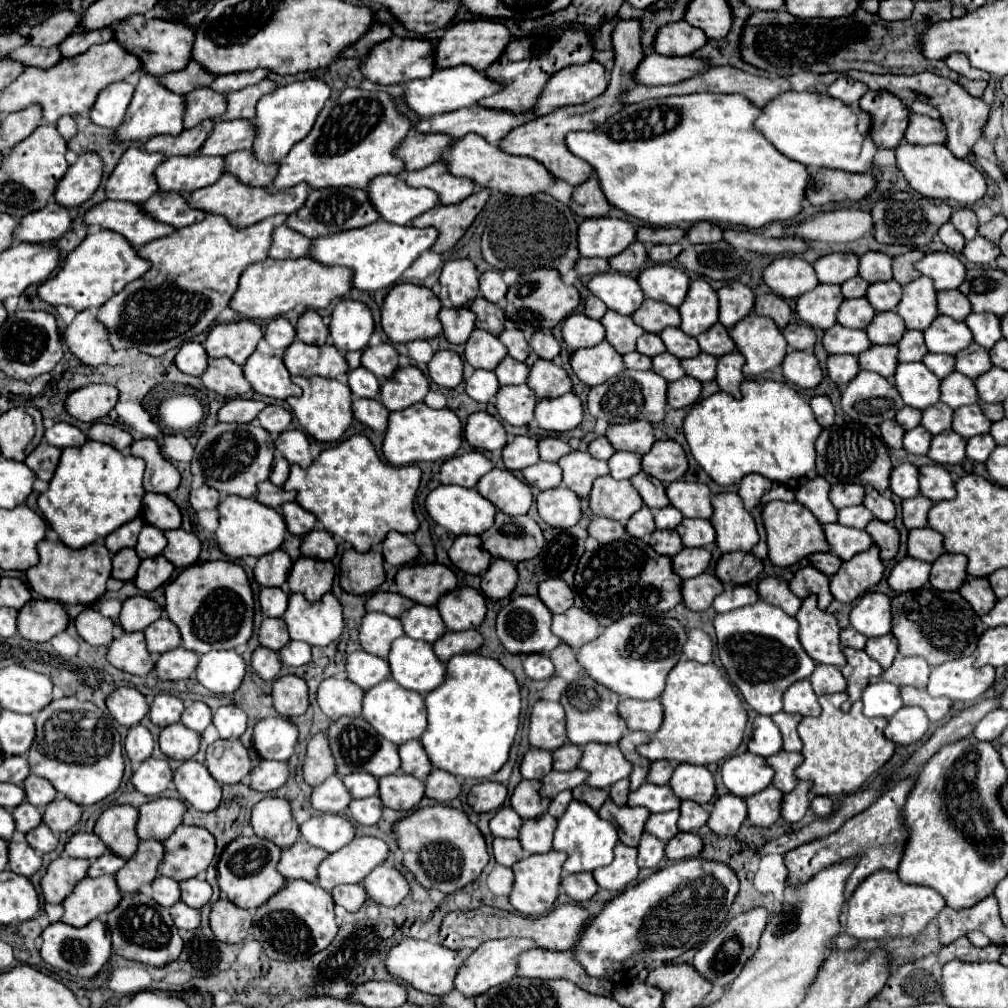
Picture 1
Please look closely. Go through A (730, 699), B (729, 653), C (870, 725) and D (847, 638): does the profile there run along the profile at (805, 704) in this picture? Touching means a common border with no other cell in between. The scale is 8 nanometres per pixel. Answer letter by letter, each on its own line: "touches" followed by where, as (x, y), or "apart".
A: apart
B: touches (788, 688)
C: touches (819, 713)
D: apart

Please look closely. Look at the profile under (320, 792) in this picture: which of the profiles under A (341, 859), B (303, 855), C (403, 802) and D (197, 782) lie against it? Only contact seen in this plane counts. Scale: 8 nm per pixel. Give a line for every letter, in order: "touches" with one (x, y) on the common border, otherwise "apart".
A: apart
B: apart
C: apart
D: apart

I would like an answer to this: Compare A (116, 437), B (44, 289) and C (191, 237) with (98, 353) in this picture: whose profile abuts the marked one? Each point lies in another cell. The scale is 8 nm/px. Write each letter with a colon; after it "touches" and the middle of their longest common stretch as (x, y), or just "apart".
A: apart
B: touches (85, 310)
C: touches (104, 329)

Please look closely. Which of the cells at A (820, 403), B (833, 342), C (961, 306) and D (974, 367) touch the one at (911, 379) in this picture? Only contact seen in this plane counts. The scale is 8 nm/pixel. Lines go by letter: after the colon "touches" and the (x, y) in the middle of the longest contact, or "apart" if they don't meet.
A: apart
B: apart
C: apart
D: apart

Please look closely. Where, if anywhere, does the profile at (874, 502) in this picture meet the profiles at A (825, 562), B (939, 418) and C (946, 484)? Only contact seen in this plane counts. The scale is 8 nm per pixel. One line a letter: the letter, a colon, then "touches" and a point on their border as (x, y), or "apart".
A: apart
B: apart
C: apart

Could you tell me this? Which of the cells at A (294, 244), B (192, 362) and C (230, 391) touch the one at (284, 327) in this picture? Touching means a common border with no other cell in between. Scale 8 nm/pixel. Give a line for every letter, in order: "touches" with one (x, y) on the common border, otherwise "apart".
A: apart
B: apart
C: apart

